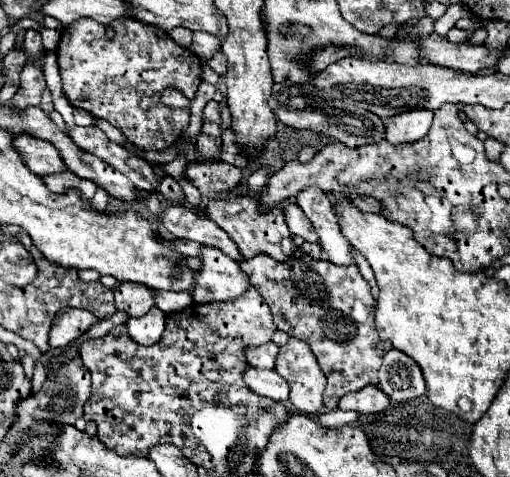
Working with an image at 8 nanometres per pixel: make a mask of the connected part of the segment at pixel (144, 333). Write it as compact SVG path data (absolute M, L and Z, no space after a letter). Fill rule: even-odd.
M151 308L141 318L129 318L127 320L127 330L129 330L129 336L137 344L153 346L155 342L159 342L161 334L165 330L165 314L157 308Z

